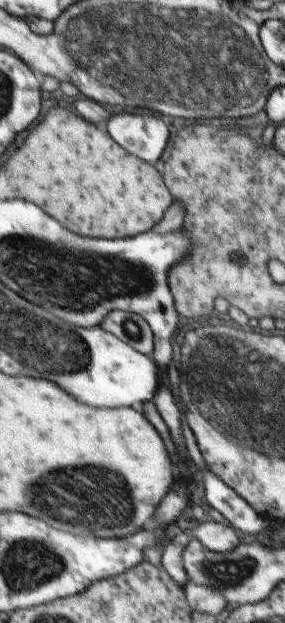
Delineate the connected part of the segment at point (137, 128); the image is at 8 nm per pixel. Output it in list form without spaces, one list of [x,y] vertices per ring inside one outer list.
[[[121,112],[110,120],[107,131],[123,149],[149,164],[158,164],[169,138],[167,125],[151,114]]]

